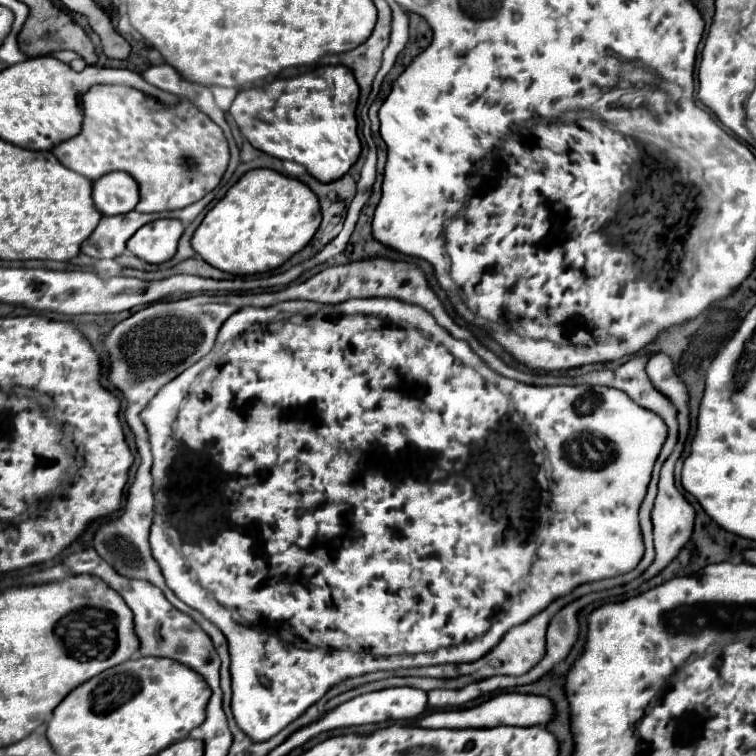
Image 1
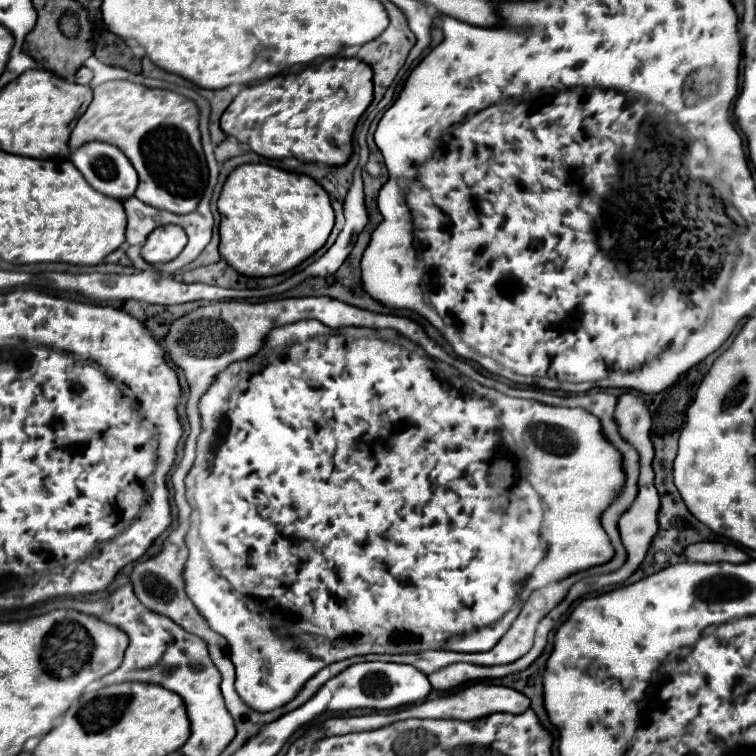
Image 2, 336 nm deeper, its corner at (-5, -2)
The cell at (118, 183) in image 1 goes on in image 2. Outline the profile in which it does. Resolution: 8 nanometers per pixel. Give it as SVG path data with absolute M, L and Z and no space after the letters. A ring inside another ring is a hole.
M90 142L74 150L70 160L88 184L104 196L124 202L134 196L138 188L138 172L130 160L110 144Z

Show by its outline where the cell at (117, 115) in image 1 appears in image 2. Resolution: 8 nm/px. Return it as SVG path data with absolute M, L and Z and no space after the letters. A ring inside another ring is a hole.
M112 80L94 88L94 100L70 136L70 150L88 142L106 142L120 148L140 174L142 202L174 214L190 214L198 208L208 182L198 116L198 106L176 92Z

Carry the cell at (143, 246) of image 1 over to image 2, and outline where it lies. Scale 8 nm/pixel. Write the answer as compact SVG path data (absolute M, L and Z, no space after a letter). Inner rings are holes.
M160 226L150 232L146 244L142 246L142 258L148 264L164 264L174 260L186 246L188 238L184 228L178 226Z

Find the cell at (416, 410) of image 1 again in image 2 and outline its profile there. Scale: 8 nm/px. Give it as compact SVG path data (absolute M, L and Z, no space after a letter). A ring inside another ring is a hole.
M300 320L296 324L276 328L266 338L262 352L258 352L250 360L240 360L240 362L230 364L226 370L222 370L214 378L214 384L210 386L210 390L202 396L202 400L198 404L204 426L202 426L202 436L198 436L194 466L190 468L185 479L186 498L191 504L192 513L190 528L186 534L188 560L186 560L186 568L184 568L184 584L186 584L188 598L194 602L198 612L202 612L202 616L210 624L210 628L228 640L230 660L236 666L236 692L248 708L252 708L256 712L272 712L276 708L282 708L302 690L302 684L306 684L306 680L310 680L310 676L314 676L314 672L320 672L326 664L346 660L352 656L364 656L364 654L372 654L372 652L374 654L408 654L408 652L436 650L436 648L442 648L440 646L442 640L448 640L444 644L446 650L488 652L506 634L508 624L514 618L514 612L508 612L508 610L512 608L512 604L516 600L520 600L522 582L532 572L534 572L534 576L530 578L530 582L534 582L534 584L530 584L530 588L542 588L550 582L564 580L566 576L572 576L574 572L606 564L614 558L614 548L612 548L606 532L602 532L602 524L598 524L598 516L602 516L602 508L606 508L606 504L610 504L610 500L614 500L614 496L618 496L618 488L622 488L622 454L604 436L602 424L598 424L598 418L590 416L590 412L586 412L584 408L562 408L562 406L542 404L536 400L510 398L510 396L504 396L494 389L490 390L490 393L492 400L486 400L484 396L474 396L472 390L466 386L466 380L450 364L432 360L428 354L424 354L424 350L418 344L410 342L408 338L402 340L402 336L396 330L374 330L374 328L353 326L334 330L328 326L322 326L318 320ZM342 333L345 333L345 336ZM316 334L328 334L328 336L316 336ZM302 340L306 340L306 342L302 342ZM288 344L292 344L292 346L288 346ZM410 344L416 346L418 350L412 348ZM284 346L288 346L288 348L284 348ZM264 354L270 354L270 360L262 360L262 368L258 368L258 372L250 372L250 370L254 370L256 360L262 358ZM240 372L250 372L250 376L238 376ZM236 378L238 378L238 386L236 386ZM232 388L234 388L234 392L230 394ZM228 396L230 396L230 404L228 404L228 412L226 412ZM226 416L228 416L230 426L226 426ZM434 432L436 432L436 436L434 436ZM402 440L406 440L406 442L402 442ZM422 446L424 446L424 452L422 452ZM510 452L515 456L516 462L514 462L514 456L510 456ZM200 464L202 464L202 468L200 468ZM208 468L210 468L210 472L208 472ZM296 468L304 470L304 474L298 476L296 472L292 472ZM514 472L516 472L516 480L510 480L510 478L514 478ZM510 482L512 482L512 486L510 486ZM502 486L510 486L510 488L504 488L504 492L500 492ZM272 492L276 496L272 496ZM272 498L276 502L272 502ZM440 512L442 512L442 516L440 516ZM434 526L438 526L438 532ZM198 534L200 534L200 538L198 538ZM444 536L446 536L446 542L444 542ZM440 538L442 538L442 542L440 542ZM542 540L546 542L546 550L544 550ZM202 542L206 544L206 548ZM544 552L546 552L546 556L544 556ZM542 556L544 556L544 560L542 560ZM212 564L214 564L214 568L212 568ZM214 570L222 578L216 578ZM370 572L372 572L372 576L368 576ZM404 578L410 578L410 580L404 582ZM280 580L286 586L280 586ZM396 580L400 580L400 582L396 582ZM228 584L230 584L230 588L228 588ZM263 614L276 616L282 622L286 622L286 626L296 626L306 634L312 634L312 636L322 634L322 638L328 642L320 642L320 640L312 642L310 650L304 652L296 646L296 642L290 636L286 636L284 631L273 628L270 617ZM486 624L492 624L492 626L486 626ZM482 626L486 626L486 628L482 628ZM474 628L480 628L480 630L474 632ZM466 632L472 632L472 634L466 634ZM462 634L466 634L466 636L462 636ZM450 638L454 638L454 640L450 640Z

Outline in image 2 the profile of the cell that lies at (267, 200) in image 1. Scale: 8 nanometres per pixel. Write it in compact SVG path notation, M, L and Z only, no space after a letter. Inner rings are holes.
M242 164L226 180L222 194L218 198L218 210L222 214L220 222L220 256L226 264L244 276L276 276L284 274L308 256L320 250L334 226L334 210L330 206L328 194L324 188L314 182L310 176L286 172L268 164Z

